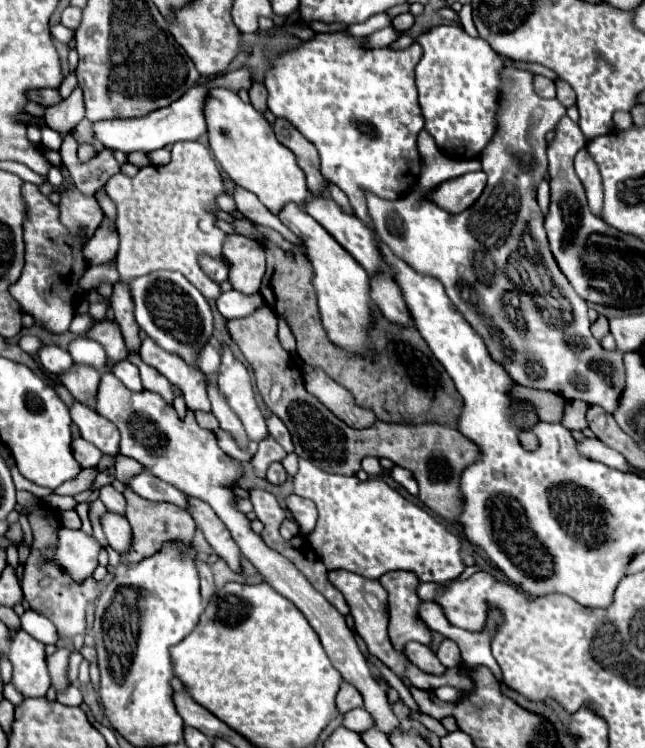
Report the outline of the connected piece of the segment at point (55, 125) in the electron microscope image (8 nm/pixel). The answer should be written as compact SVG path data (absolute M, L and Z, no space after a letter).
M75 88L65 102L59 102L57 106L47 108L43 118L49 128L61 134L61 138L69 136L77 128L77 124L85 118L85 104L81 100L81 90Z

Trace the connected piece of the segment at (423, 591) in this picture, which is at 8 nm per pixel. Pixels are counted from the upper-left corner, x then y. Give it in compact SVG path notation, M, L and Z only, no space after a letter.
M420 583L417 586L417 596L421 600L433 600L437 596L437 592L441 592L441 590L437 590L437 586L433 583Z

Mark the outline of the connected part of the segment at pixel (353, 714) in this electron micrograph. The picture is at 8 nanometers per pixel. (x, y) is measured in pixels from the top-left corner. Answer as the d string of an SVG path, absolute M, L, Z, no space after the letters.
M355 708L343 714L343 726L353 732L363 732L373 728L373 718L365 712L365 708Z

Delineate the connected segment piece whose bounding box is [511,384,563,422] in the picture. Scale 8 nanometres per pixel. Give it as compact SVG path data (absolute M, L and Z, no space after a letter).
M513 384L511 396L515 398L523 398L529 400L537 406L537 412L541 416L541 420L545 422L561 422L563 418L563 398L551 392L541 392L541 390L533 390L533 388L525 388L521 384Z

